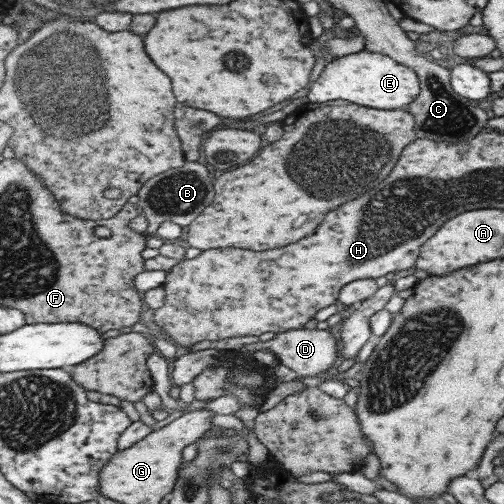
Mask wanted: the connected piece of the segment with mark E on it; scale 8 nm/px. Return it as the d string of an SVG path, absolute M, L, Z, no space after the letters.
M360 51L334 57L325 66L320 77L312 83L309 102L320 104L328 101L350 101L360 106L380 110L406 108L420 93L420 80L414 70L396 62L388 55L372 51Z

